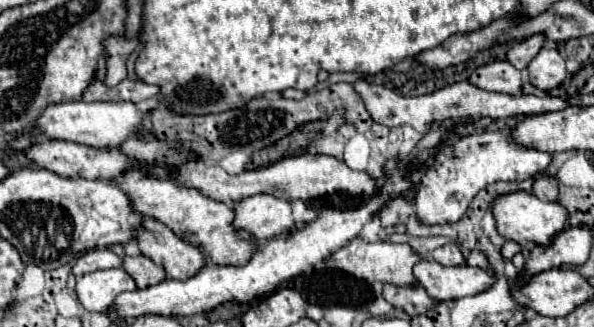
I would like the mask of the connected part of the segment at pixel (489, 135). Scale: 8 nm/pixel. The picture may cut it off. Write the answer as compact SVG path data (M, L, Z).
M483 131L459 137L443 149L427 167L419 193L415 197L415 215L423 225L453 225L469 209L473 197L489 183L495 181L523 181L535 177L551 163L551 153L521 147L511 137L499 131Z

